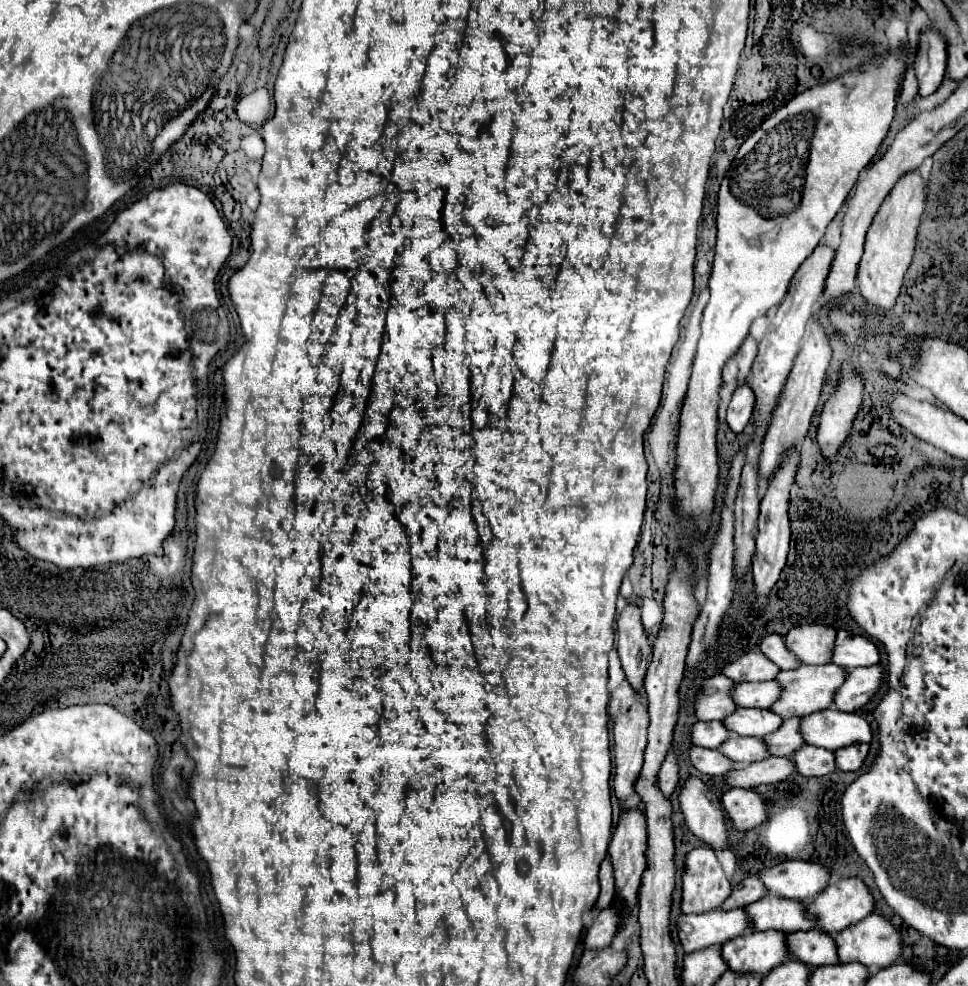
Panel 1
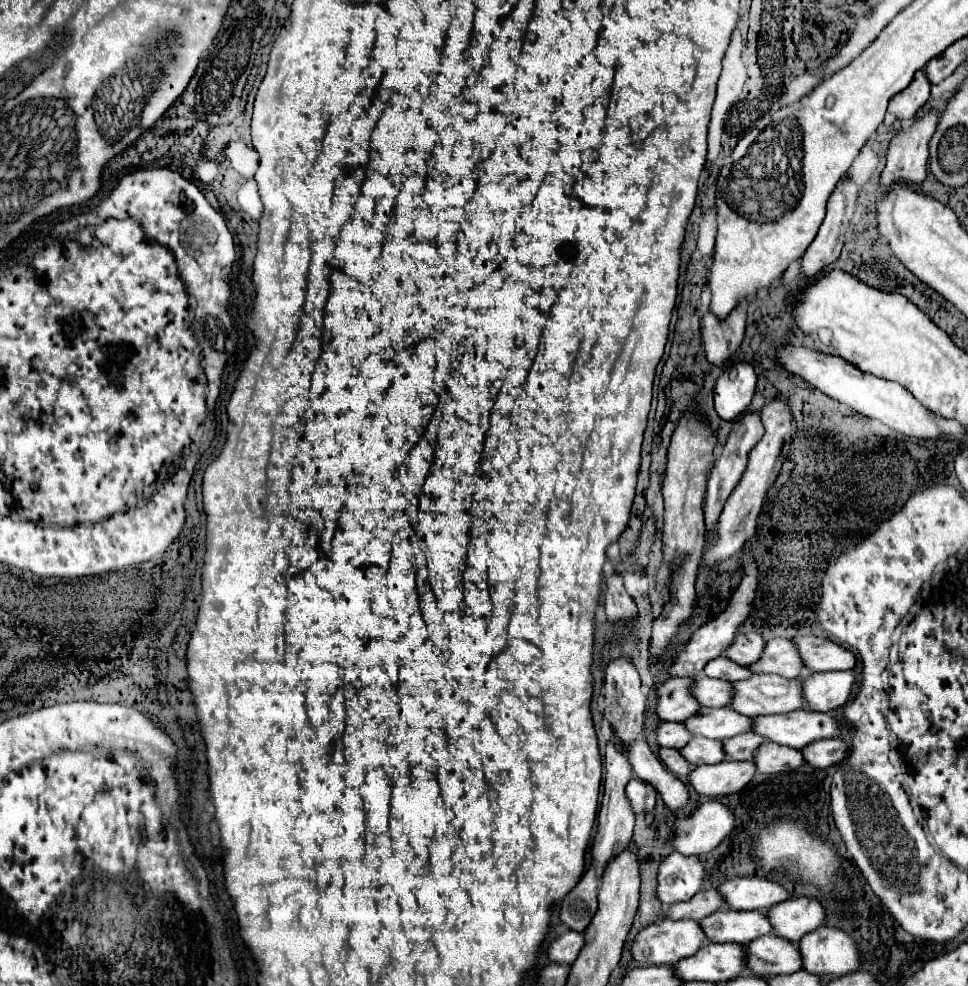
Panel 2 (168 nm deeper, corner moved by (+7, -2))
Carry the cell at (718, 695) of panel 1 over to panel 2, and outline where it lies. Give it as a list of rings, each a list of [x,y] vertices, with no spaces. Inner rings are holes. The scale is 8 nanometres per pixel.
[[[673,677],[659,687],[657,715],[663,721],[685,721],[701,711],[701,703],[693,699],[693,683],[691,677]]]

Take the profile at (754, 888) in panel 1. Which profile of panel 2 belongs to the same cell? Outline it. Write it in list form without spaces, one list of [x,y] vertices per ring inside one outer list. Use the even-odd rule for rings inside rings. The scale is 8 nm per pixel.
[[[707,887],[703,891],[699,891],[691,901],[683,901],[673,905],[665,917],[669,919],[693,919],[693,921],[701,921],[705,917],[709,917],[709,913],[715,913],[719,909],[723,909],[725,903],[721,901],[721,893],[713,887]]]

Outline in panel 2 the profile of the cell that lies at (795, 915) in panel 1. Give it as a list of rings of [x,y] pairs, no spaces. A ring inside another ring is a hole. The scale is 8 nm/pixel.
[[[721,909],[711,913],[701,921],[701,927],[705,929],[707,937],[717,943],[749,943],[773,931],[773,925],[769,925],[769,917],[765,917],[763,911],[735,909]]]

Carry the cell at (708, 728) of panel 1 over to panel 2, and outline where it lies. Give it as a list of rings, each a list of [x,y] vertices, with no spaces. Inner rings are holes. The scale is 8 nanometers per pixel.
[[[661,723],[657,727],[657,741],[661,747],[675,747],[681,749],[691,741],[693,735],[689,735],[689,729],[685,729],[683,723]]]

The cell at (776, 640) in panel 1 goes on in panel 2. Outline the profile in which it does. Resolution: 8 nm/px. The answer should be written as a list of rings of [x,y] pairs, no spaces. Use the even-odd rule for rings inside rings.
[[[739,633],[733,641],[731,647],[727,647],[725,655],[729,659],[733,659],[739,665],[753,665],[753,661],[757,661],[757,657],[761,657],[765,649],[765,641],[761,635],[757,633]]]

